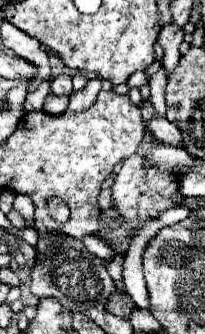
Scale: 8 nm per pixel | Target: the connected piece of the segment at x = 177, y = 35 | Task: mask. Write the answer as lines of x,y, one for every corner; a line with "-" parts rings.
174,21
166,23
160,31
160,45
164,47
164,69
168,69
168,73
178,65
180,61
180,53
178,53
178,45
184,41
184,29
178,29
174,25

